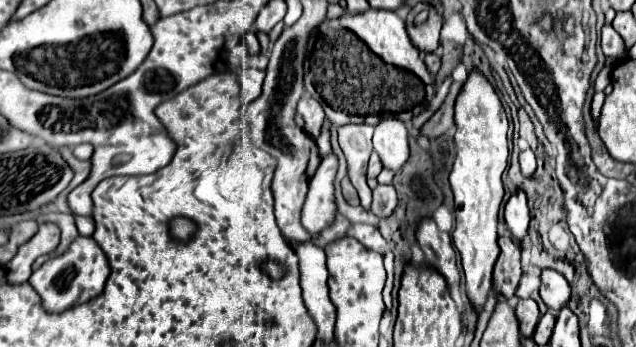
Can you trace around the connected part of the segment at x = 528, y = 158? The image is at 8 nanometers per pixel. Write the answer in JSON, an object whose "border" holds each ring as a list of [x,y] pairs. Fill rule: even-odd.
{"border":[[[525,150],[525,152],[521,152],[521,154],[519,154],[519,164],[521,164],[521,174],[523,174],[525,178],[533,178],[535,168],[537,168],[533,150]]]}

